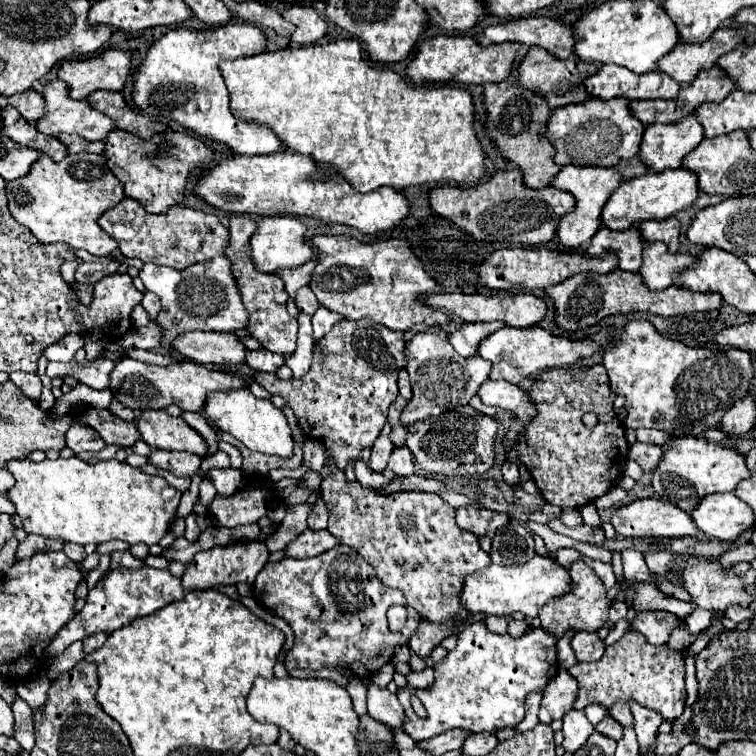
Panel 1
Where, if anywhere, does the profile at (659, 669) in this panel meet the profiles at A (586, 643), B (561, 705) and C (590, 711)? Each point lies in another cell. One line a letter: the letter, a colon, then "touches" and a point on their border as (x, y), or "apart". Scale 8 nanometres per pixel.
A: touches (595, 660)
B: touches (576, 687)
C: touches (598, 704)

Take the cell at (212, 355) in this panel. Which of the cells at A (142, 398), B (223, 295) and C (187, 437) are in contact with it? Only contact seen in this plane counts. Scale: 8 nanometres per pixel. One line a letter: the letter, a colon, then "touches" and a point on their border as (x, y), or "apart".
A: touches (204, 364)
B: touches (200, 330)
C: apart

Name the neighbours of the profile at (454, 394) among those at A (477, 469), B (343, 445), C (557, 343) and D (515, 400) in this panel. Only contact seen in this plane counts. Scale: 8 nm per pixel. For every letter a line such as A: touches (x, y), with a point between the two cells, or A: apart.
A: touches (439, 414)
B: touches (404, 355)
C: touches (488, 362)
D: touches (480, 385)

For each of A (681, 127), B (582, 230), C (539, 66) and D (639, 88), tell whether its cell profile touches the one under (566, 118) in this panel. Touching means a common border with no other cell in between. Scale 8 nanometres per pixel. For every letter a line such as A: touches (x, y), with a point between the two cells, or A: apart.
A: touches (641, 140)
B: touches (587, 166)
C: touches (571, 103)
D: touches (611, 98)

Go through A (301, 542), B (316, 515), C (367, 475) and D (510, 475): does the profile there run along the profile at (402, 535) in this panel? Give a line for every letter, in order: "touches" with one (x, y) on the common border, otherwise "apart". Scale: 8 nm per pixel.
A: touches (332, 536)
B: touches (327, 509)
C: touches (364, 485)
D: apart

